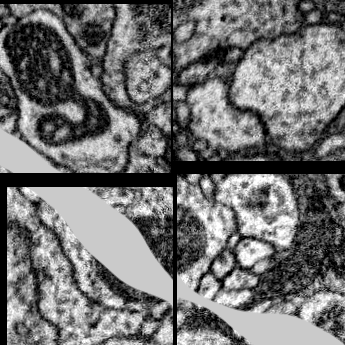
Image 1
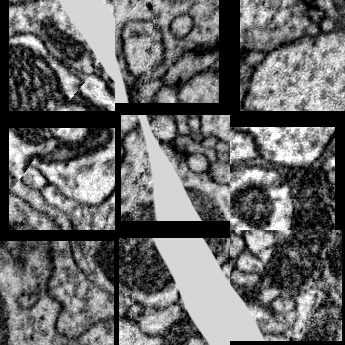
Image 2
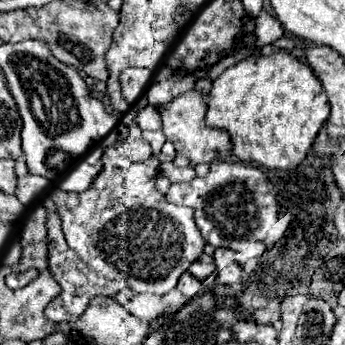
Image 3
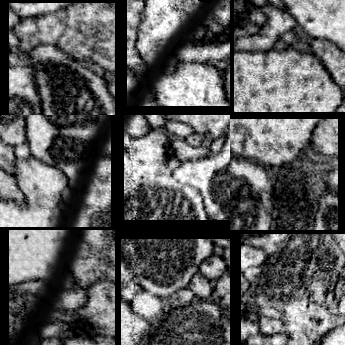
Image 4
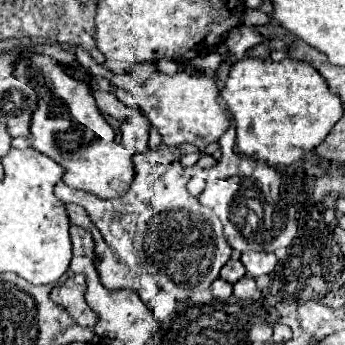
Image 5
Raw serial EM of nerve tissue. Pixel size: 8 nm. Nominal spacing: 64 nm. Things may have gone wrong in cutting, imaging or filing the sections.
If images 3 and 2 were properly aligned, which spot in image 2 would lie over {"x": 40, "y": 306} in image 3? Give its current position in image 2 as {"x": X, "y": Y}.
{"x": 51, "y": 322}

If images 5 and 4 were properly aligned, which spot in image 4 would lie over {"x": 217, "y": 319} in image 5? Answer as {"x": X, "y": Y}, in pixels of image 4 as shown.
{"x": 199, "y": 316}

